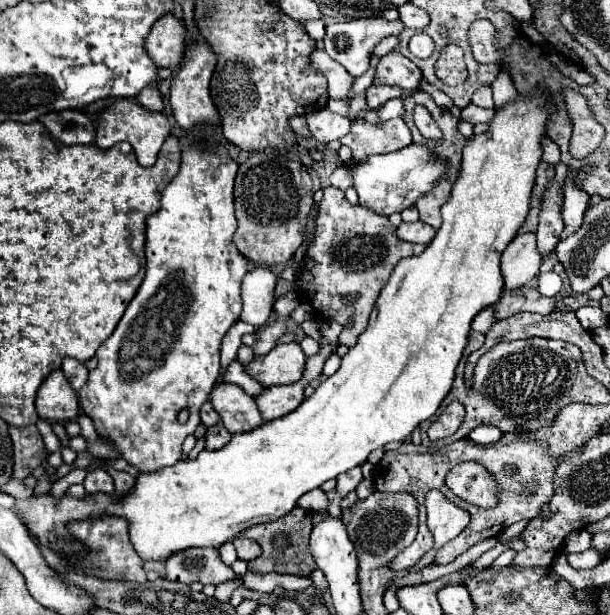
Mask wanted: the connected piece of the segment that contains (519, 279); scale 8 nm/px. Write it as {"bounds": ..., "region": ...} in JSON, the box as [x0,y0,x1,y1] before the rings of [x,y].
{"bounds":[501,233,541,289],"region":[[[519,233],[503,251],[501,271],[505,289],[519,289],[539,275],[541,257],[537,255],[535,237],[535,233]]]}

